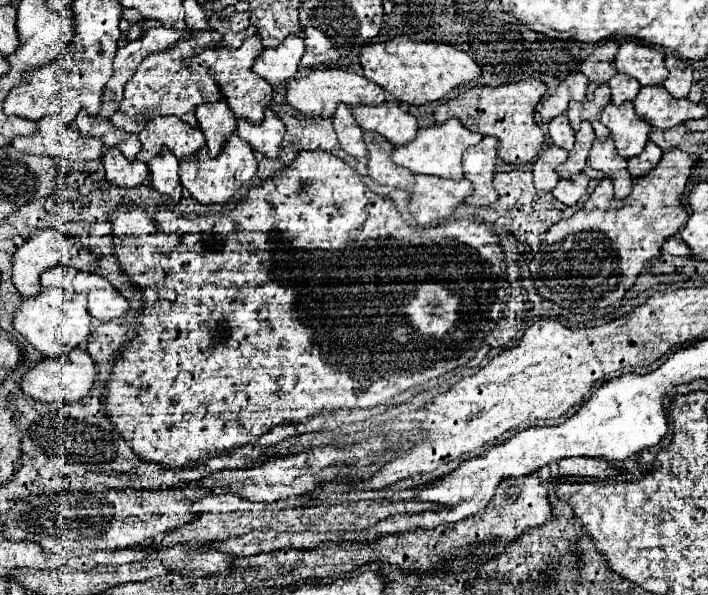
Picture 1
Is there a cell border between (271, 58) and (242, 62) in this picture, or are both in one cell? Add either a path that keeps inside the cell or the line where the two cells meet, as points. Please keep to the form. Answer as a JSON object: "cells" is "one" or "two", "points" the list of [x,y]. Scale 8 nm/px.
{"cells":"two","points":[[265,48],[261,57],[258,57],[258,60],[252,65],[252,69],[256,75],[269,82],[274,89]]}

